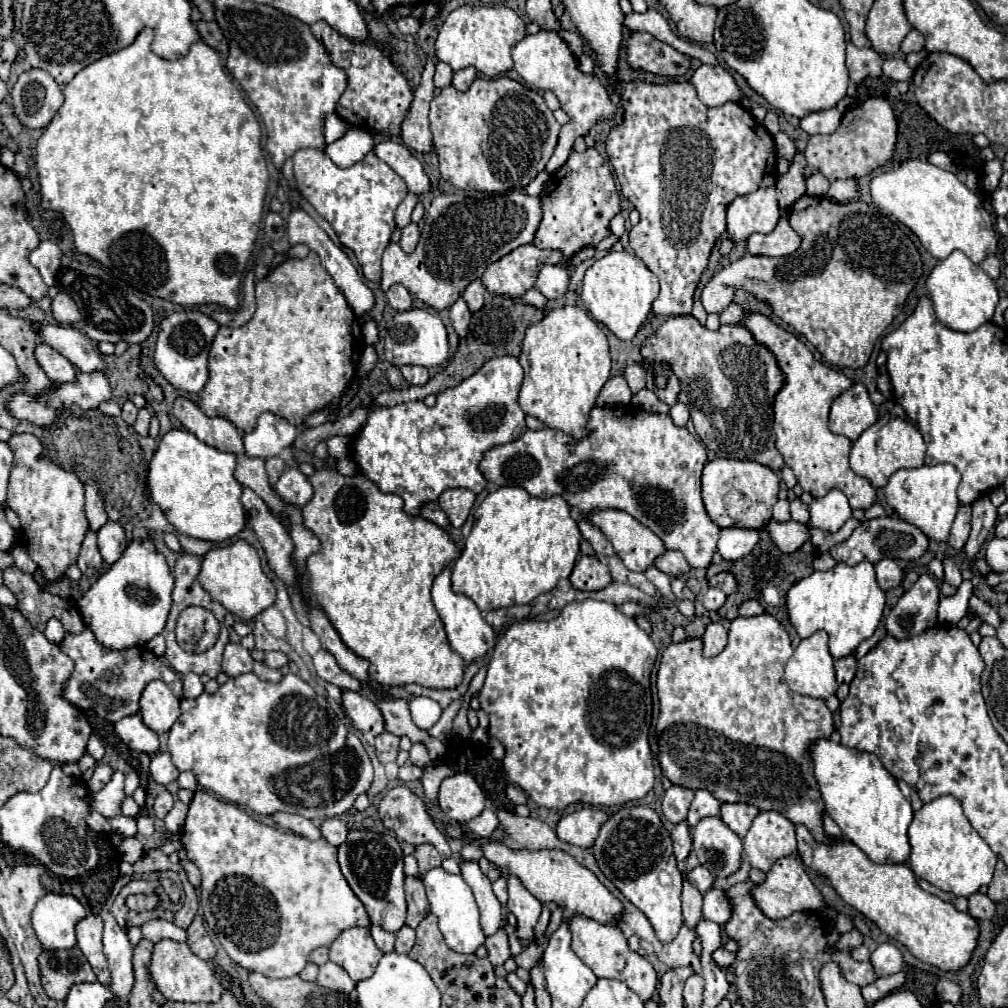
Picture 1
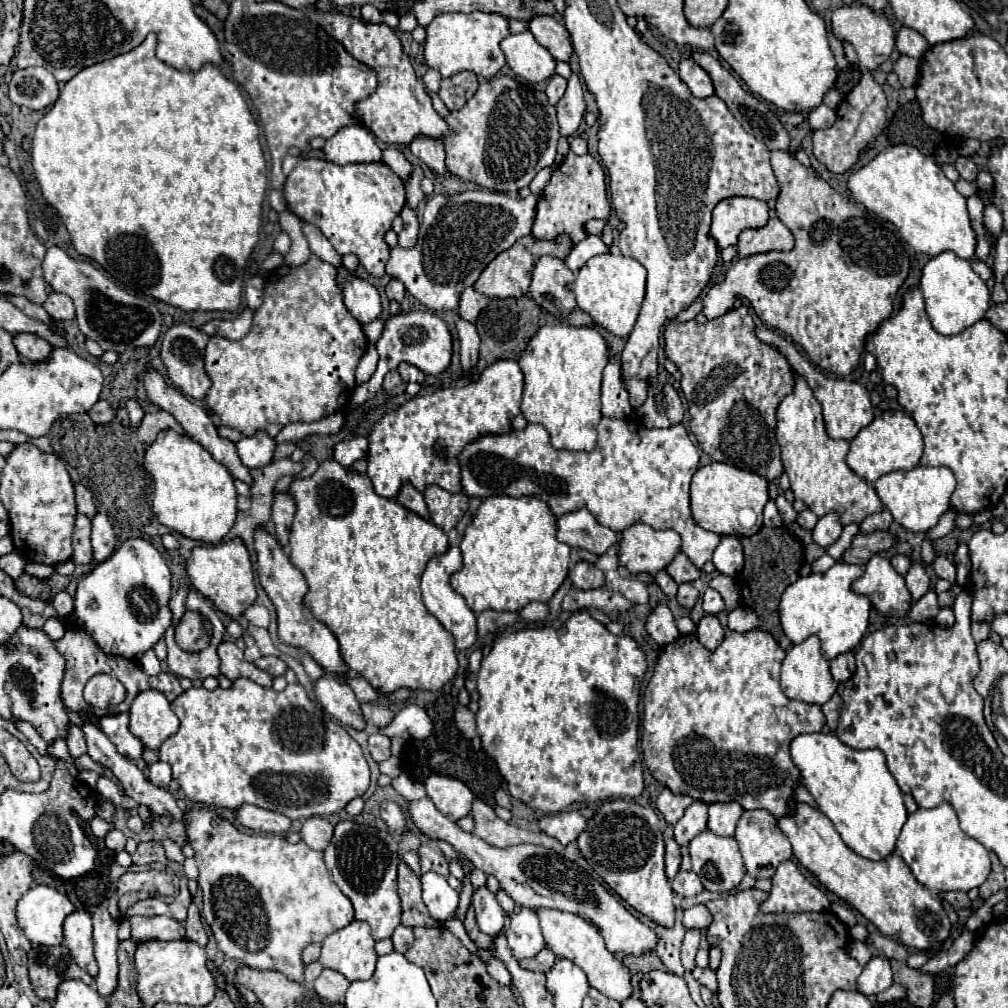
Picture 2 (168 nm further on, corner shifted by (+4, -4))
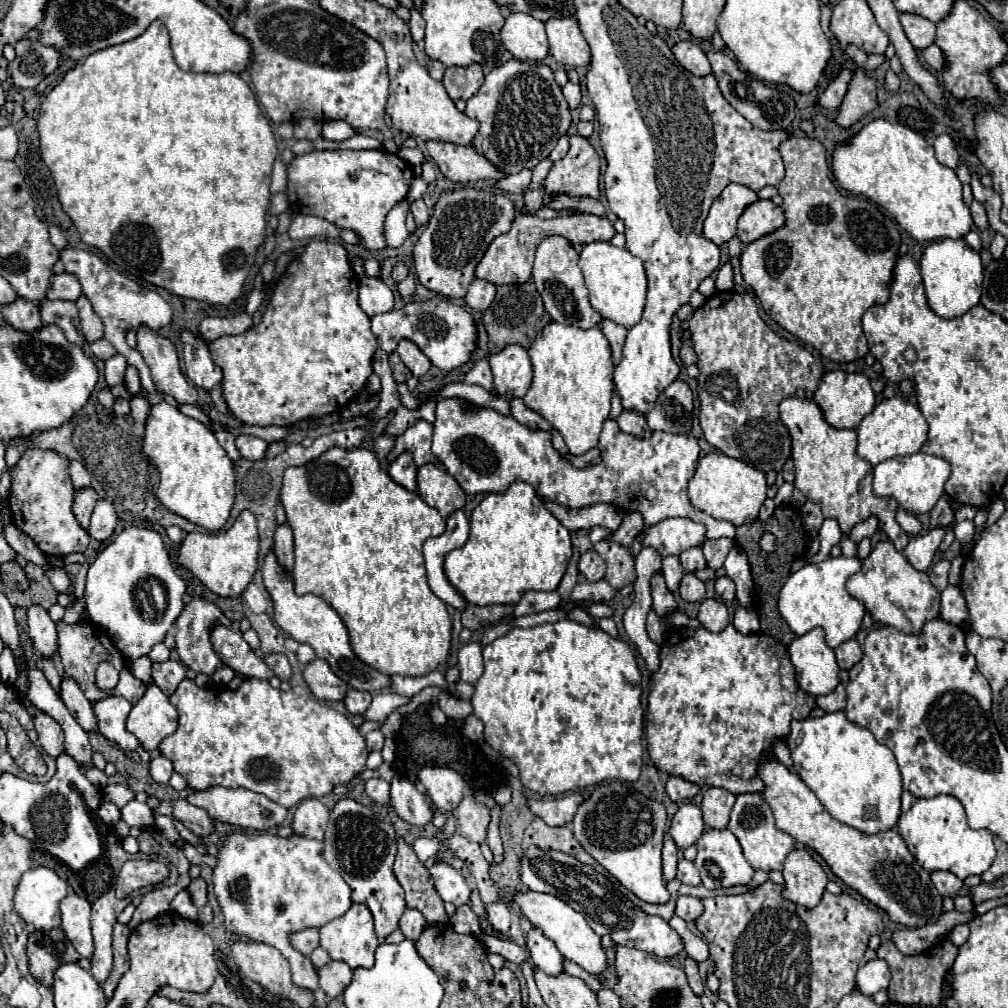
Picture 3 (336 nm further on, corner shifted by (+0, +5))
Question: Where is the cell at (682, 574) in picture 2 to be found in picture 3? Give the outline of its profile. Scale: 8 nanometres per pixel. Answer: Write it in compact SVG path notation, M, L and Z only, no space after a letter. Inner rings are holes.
M690 548L690 550L684 550L680 554L680 562L682 562L682 568L684 572L694 572L694 570L704 570L706 568L706 560L704 560L704 554L702 554L702 548Z

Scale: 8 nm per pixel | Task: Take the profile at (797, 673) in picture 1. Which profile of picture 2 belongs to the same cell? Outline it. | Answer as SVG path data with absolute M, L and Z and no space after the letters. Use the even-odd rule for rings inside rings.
M816 635L808 637L804 643L794 645L782 663L782 679L780 679L782 691L788 699L804 701L804 703L816 703L824 705L834 693L836 693L836 683L830 675L830 665L820 653L820 641Z

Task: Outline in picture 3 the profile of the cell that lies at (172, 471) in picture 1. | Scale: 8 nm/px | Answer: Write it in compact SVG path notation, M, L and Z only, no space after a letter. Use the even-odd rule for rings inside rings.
M158 402L150 408L146 418L142 452L156 464L160 472L158 500L174 514L206 528L220 530L232 510L236 494L236 474L232 460L218 444L214 432L202 422L184 416L168 402Z

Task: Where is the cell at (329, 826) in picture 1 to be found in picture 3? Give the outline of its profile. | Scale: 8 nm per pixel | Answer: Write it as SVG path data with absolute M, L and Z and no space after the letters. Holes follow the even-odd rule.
M306 798L298 804L292 820L294 834L322 840L324 824L328 824L328 808L318 798Z

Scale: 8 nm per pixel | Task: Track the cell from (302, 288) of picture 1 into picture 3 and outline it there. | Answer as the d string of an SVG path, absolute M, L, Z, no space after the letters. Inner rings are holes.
M312 240L304 248L304 252L292 260L286 274L276 284L272 298L270 298L270 304L266 308L266 314L256 328L250 328L248 332L238 334L238 336L222 336L220 340L214 340L208 346L210 346L210 354L212 354L214 364L218 364L224 372L222 392L224 392L226 404L228 404L230 412L248 426L292 426L292 424L306 420L306 418L322 418L322 416L328 416L328 414L342 410L344 406L348 406L348 402L352 402L366 388L368 378L374 372L372 370L372 358L374 358L374 352L378 350L378 342L376 342L376 338L372 336L372 330L370 330L370 318L366 316L366 312L358 304L358 276L350 266L348 252L344 250L342 244L328 242L328 240Z

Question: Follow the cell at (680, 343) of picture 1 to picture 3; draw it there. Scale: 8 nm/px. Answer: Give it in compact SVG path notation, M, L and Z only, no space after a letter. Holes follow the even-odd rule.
M714 292L690 320L682 322L682 330L690 330L698 354L700 424L708 444L762 472L780 472L790 458L792 440L780 422L778 404L790 396L806 400L814 396L824 374L820 358L770 330L748 292Z

